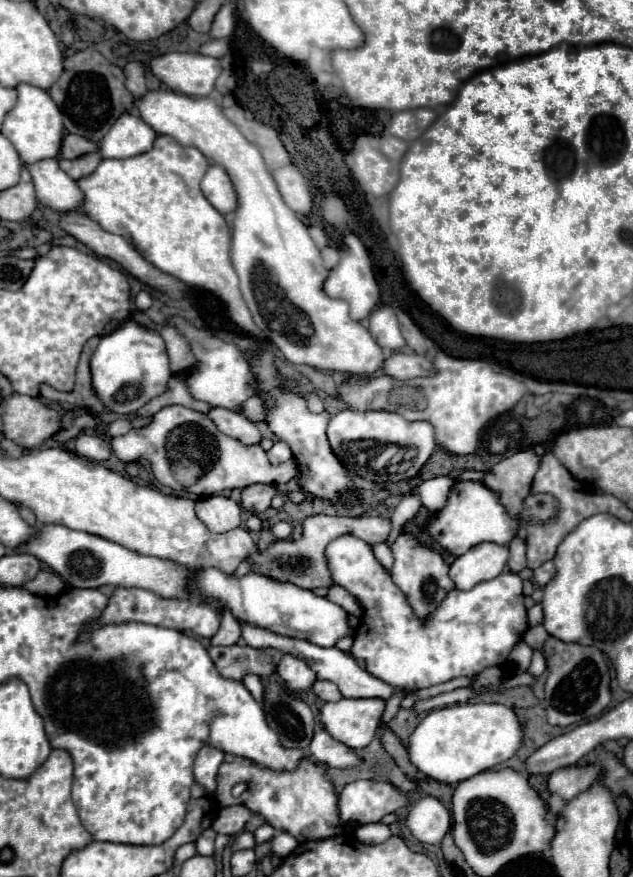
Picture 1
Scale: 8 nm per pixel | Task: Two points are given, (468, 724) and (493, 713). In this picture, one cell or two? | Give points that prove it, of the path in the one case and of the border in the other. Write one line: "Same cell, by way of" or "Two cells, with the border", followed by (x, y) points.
Same cell, by way of (488, 717)

